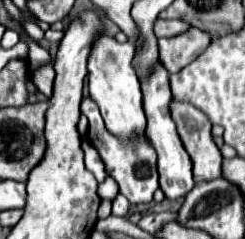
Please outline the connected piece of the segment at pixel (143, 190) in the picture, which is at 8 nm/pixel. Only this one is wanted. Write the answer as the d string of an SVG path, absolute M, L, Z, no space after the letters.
M90 97L82 99L80 111L82 111L82 115L88 117L88 123L90 123L88 125L88 139L94 145L94 149L98 151L98 155L106 167L106 173L110 177L114 177L114 181L118 183L120 193L126 199L130 199L132 205L152 201L152 195L158 189L158 171L156 171L156 151L148 143L148 137L144 135L144 139L140 139L140 143L132 143L132 147L128 147L126 143L120 143L120 139L116 139L116 135L106 131L104 121L100 117L100 111Z

